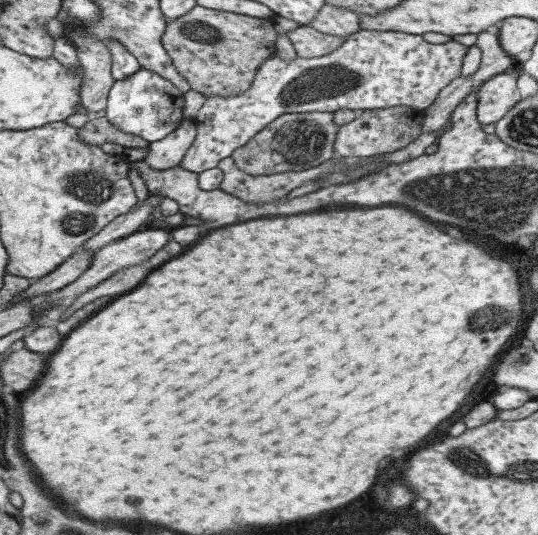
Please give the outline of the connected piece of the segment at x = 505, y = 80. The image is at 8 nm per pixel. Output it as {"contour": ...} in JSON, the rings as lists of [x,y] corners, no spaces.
{"contour":[[[508,71],[481,83],[476,92],[476,118],[479,124],[496,123],[519,101],[515,80],[515,73]]]}

